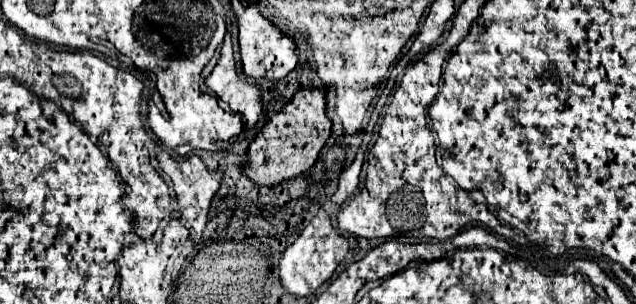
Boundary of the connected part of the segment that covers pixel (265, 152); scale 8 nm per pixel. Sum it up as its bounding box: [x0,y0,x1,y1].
[242,89,332,187]

